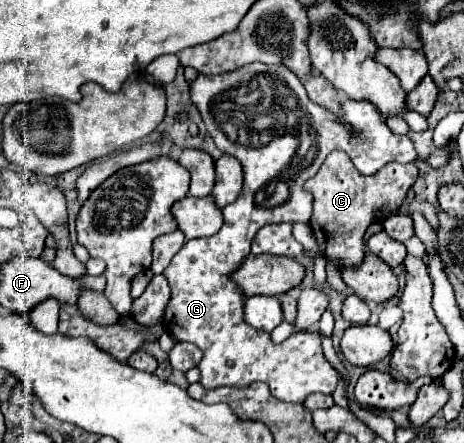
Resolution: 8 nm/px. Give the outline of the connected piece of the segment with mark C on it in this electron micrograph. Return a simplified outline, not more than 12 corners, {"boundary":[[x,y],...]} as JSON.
{"boundary":[[332,151],[306,181],[322,257],[364,259],[376,211],[396,211],[414,163],[360,175]]}

